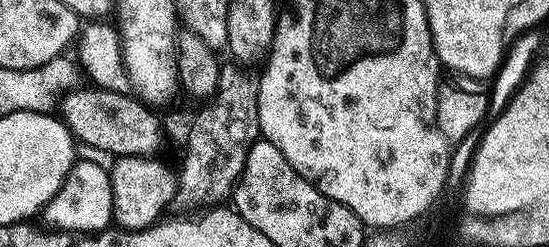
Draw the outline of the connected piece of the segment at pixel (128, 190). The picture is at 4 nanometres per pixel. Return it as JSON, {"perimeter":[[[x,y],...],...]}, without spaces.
{"perimeter":[[[154,155],[150,156],[120,156],[114,161],[115,165],[110,165],[111,185],[113,186],[113,210],[115,211],[113,220],[120,229],[138,230],[149,228],[164,215],[163,212],[168,207],[172,207],[175,191],[179,185],[179,177],[174,167],[155,160]]]}

